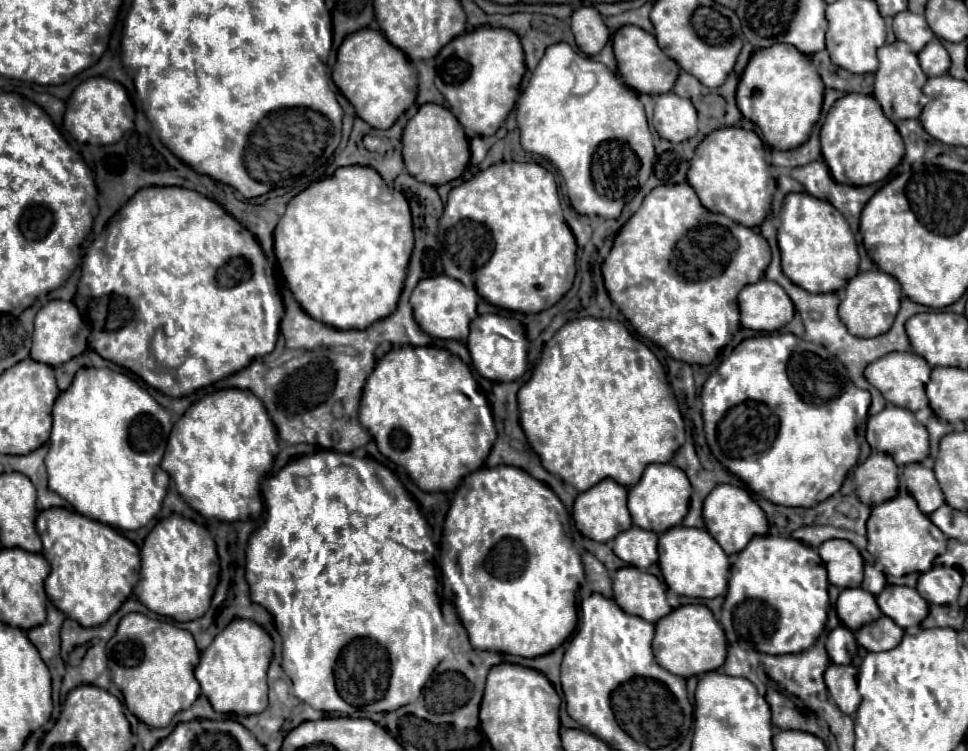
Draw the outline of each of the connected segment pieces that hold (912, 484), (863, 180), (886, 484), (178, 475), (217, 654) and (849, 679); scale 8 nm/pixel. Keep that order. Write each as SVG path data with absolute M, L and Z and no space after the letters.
M909 464L900 477L900 484L905 484L907 490L919 504L921 512L931 514L941 504L945 504L943 492L933 476L933 470L923 464Z
M845 94L825 116L821 126L821 152L831 176L839 184L867 186L883 180L901 162L905 148L897 128L881 112L881 106L873 96Z
M871 454L857 466L853 478L859 500L871 508L897 496L897 464L891 456Z
M223 390L213 396L204 396L199 402L191 404L189 410L175 422L165 456L161 460L161 468L175 480L179 494L205 518L217 518L223 522L247 520L251 516L261 514L261 492L259 484L263 476L271 470L273 458L277 456L277 430L263 410L261 402L247 390Z
M233 620L221 630L207 650L201 652L201 662L195 668L195 678L201 684L201 694L209 698L215 712L223 714L259 714L267 708L267 668L273 656L271 636L253 620Z
M831 664L825 670L825 684L831 700L845 714L855 714L861 696L857 692L857 668L855 666L839 666Z

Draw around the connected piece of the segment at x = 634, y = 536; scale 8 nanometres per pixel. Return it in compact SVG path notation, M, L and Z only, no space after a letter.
M631 526L629 530L615 536L613 552L623 562L645 570L657 562L657 534Z

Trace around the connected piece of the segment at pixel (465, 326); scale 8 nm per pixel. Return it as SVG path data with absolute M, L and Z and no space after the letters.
M439 274L433 278L423 278L413 290L413 296L409 302L413 308L415 322L425 334L433 338L443 338L443 340L465 342L469 336L469 322L477 316L477 300L479 296L473 288L467 288L459 280Z

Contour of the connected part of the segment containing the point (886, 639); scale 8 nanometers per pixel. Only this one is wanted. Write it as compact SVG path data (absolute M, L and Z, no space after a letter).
M881 616L879 620L861 626L855 636L857 644L861 644L867 652L883 652L895 648L901 642L903 634L903 628L893 624L893 620L889 620L887 616Z

